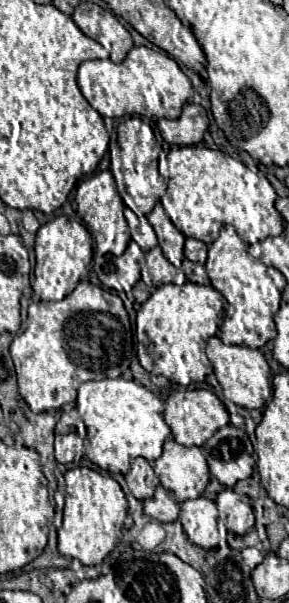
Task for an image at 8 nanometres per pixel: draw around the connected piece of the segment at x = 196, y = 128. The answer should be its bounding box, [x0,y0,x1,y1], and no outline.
[158,103,208,145]

